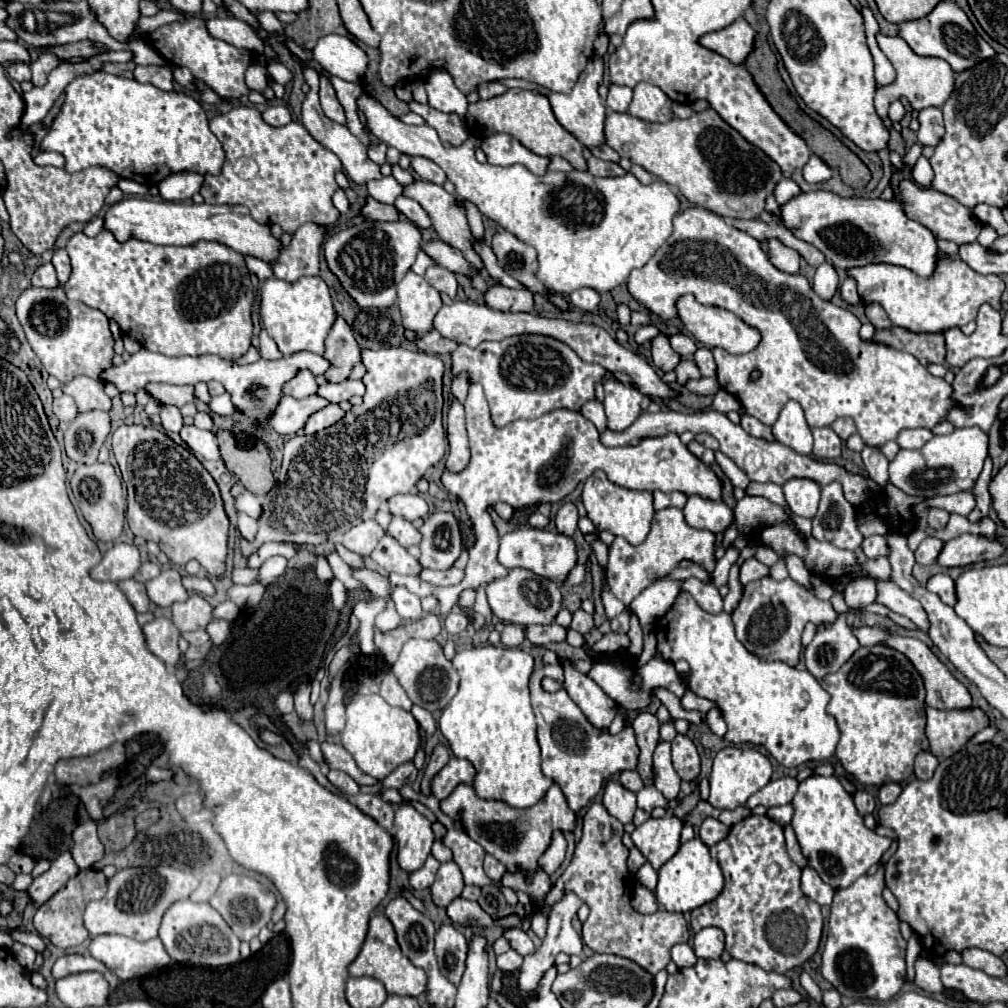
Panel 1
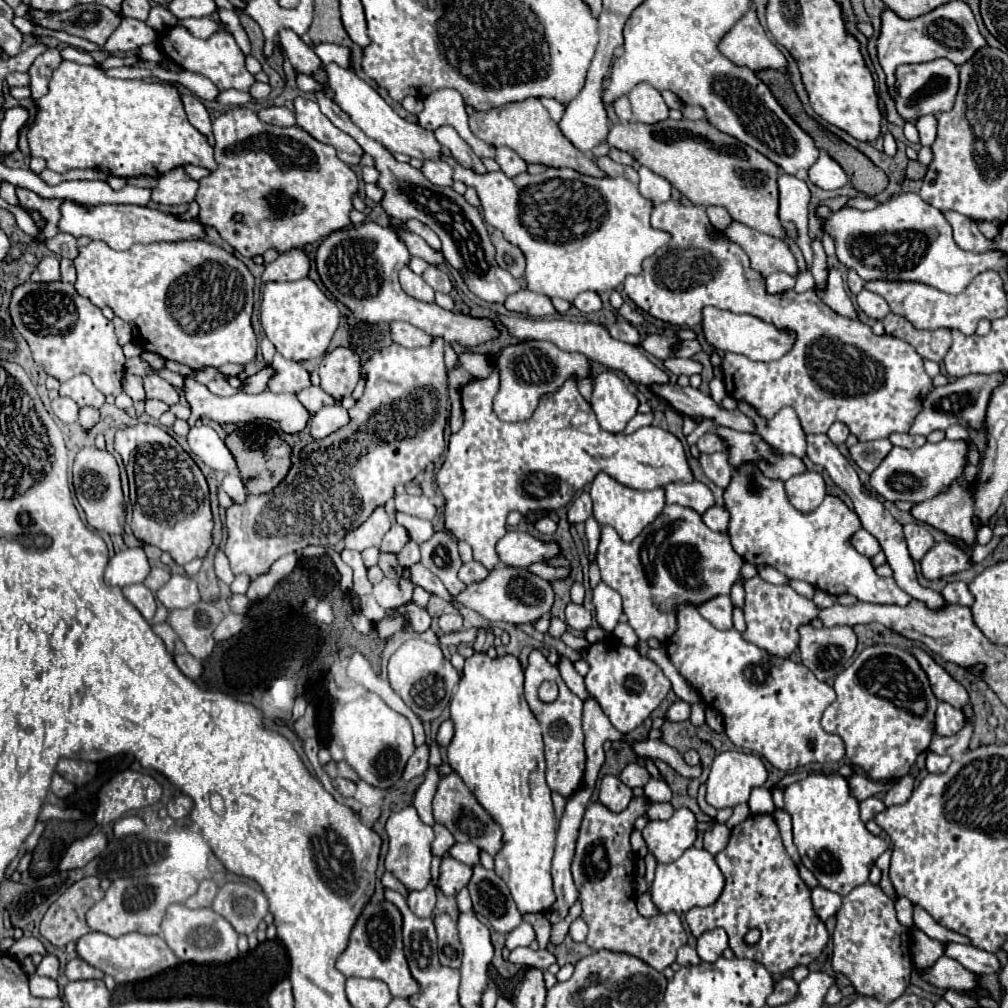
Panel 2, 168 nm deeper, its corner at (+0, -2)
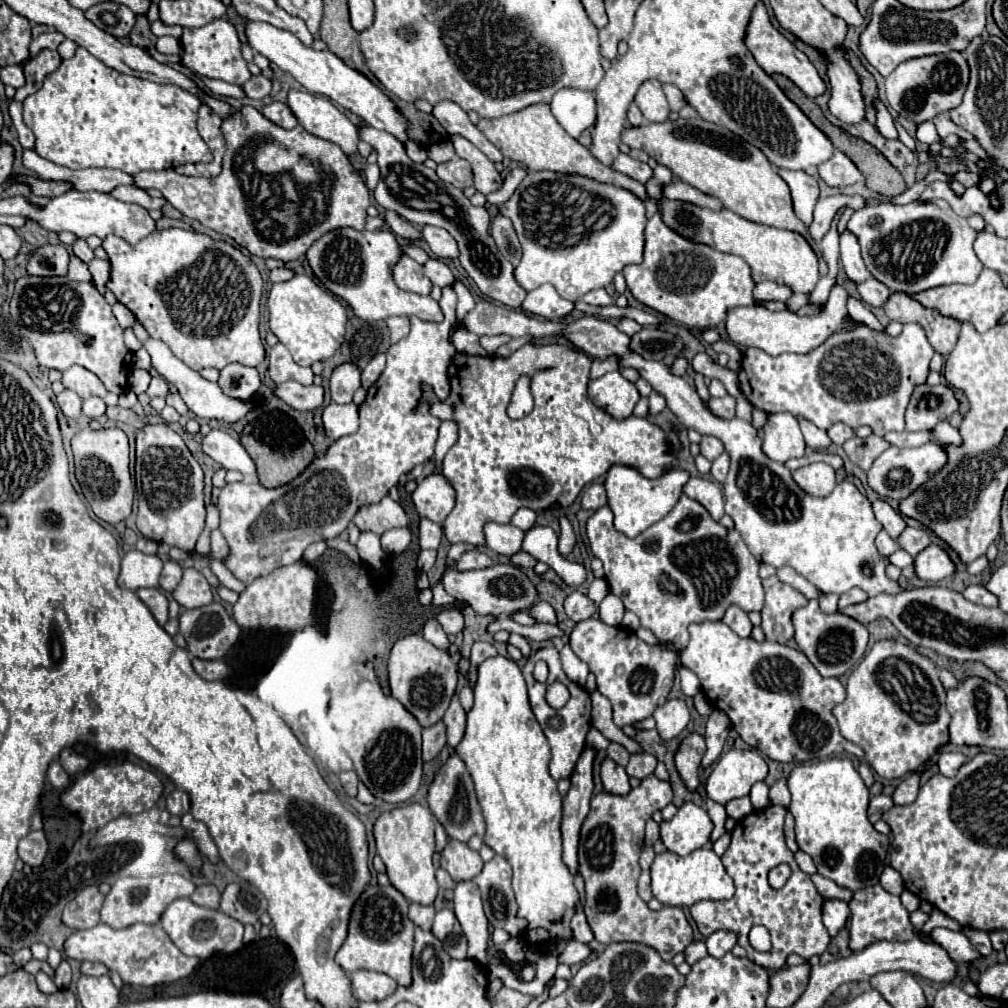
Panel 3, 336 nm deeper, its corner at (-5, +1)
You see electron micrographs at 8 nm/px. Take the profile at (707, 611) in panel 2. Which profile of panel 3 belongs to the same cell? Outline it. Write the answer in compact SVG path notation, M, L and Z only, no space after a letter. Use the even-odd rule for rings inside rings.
M729 607L721 619L725 625L729 625L739 637L749 637L751 635L751 621L747 613L741 607Z

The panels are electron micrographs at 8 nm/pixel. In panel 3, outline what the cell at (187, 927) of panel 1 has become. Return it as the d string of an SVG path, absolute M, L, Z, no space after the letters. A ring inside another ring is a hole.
M175 899L161 915L161 927L179 947L179 951L199 959L207 959L215 953L235 953L243 945L243 925L237 919L221 911L199 907L191 899Z

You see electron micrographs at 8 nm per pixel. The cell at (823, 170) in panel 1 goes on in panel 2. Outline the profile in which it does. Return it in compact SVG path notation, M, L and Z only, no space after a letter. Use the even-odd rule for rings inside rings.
M826 152L820 154L818 162L810 168L808 174L810 174L810 180L822 190L838 190L848 184L848 176L842 170L842 166Z

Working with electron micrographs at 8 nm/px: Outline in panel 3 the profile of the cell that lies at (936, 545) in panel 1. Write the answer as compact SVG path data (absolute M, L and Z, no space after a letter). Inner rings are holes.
M907 527L897 541L899 541L899 547L903 547L911 557L917 557L917 553L921 553L931 543L929 533L919 527Z

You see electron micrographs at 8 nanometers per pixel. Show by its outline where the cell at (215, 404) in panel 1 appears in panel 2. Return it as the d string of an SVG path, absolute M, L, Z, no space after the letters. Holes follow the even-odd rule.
M184 378L184 396L190 404L192 416L194 418L210 418L218 424L240 424L240 422L252 422L252 420L276 420L280 422L280 428L288 434L296 434L302 432L304 426L308 424L310 414L306 412L306 408L298 402L298 398L294 394L274 394L270 390L264 390L260 394L248 394L248 392L238 392L234 396L222 398L212 394L204 384L196 382L194 378Z

